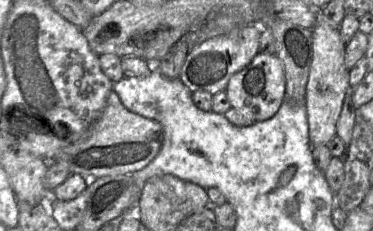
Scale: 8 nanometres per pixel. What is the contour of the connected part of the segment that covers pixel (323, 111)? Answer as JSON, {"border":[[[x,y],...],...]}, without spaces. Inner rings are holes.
{"border":[[[319,21],[312,29],[313,58],[306,86],[305,106],[308,119],[308,133],[311,147],[328,145],[336,136],[336,124],[349,85],[349,70],[345,64],[346,43],[338,28]]]}

